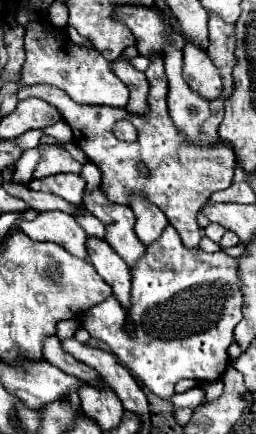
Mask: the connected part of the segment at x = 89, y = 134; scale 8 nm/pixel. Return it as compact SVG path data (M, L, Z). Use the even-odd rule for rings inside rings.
M210 16L208 22L209 46L207 53L211 60L218 66L220 76L224 78L224 90L222 96L210 102L212 116L204 122L200 136L196 142L188 142L178 128L174 126L168 106L166 106L166 96L168 96L168 80L164 72L164 58L150 58L150 64L146 70L147 80L150 80L150 100L148 100L148 112L144 116L136 116L128 112L126 108L108 108L108 106L82 106L76 104L68 94L60 88L52 86L18 86L18 98L40 98L56 106L56 110L62 114L62 118L72 126L74 132L74 144L82 148L82 152L88 156L92 164L96 164L102 170L102 190L112 202L126 204L132 196L132 192L144 194L146 200L154 202L168 218L168 222L178 230L182 236L184 246L188 248L198 248L198 242L202 238L202 232L196 222L198 210L206 204L206 200L218 192L224 190L232 184L234 170L236 170L236 156L232 154L232 146L212 146L216 142L216 130L222 122L224 116L224 100L228 92L232 92L232 68L236 64L234 56L234 26L228 24L224 26L224 20L218 16ZM126 118L130 120L136 130L138 130L138 140L128 144L120 142L112 134L112 126L120 120ZM138 162L144 162L150 168L150 176L138 174Z

